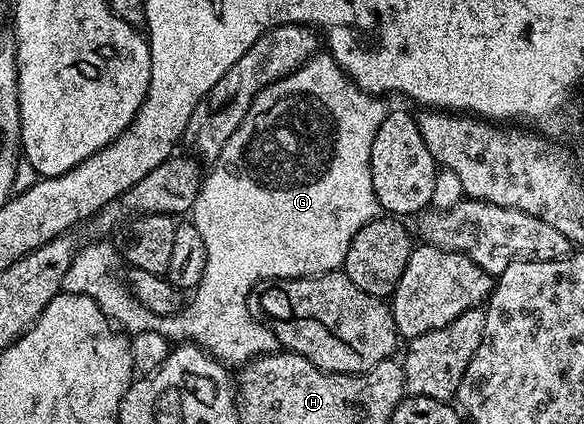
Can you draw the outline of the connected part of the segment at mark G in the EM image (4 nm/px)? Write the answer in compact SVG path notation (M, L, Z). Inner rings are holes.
M323 51L318 55L311 57L310 60L304 62L294 73L288 74L287 77L280 78L279 81L272 82L261 90L252 100L252 105L248 109L248 113L241 120L240 126L237 127L233 135L229 136L228 142L225 143L220 157L217 158L210 166L211 174L202 178L199 194L195 200L195 206L190 211L189 217L193 224L197 227L197 231L201 231L201 239L205 239L205 275L201 279L201 283L197 286L195 298L182 310L182 313L171 314L169 316L157 315L149 311L139 300L135 299L130 288L119 279L115 273L117 267L117 255L114 249L109 245L110 242L90 242L82 246L70 264L69 271L65 273L62 281L75 281L75 294L85 295L92 298L98 306L101 307L102 313L110 320L125 330L128 334L135 336L144 334L145 331L157 331L159 335L165 338L169 343L176 340L175 329L179 329L183 324L189 329L191 337L190 344L198 345L217 361L222 361L228 367L242 367L248 361L252 361L254 357L264 357L266 353L272 352L276 348L275 333L272 329L261 324L257 319L253 319L253 315L247 306L247 297L251 294L254 285L261 281L269 281L272 279L290 279L292 277L317 277L321 273L330 273L338 270L343 264L345 255L349 251L349 243L353 243L353 235L357 235L357 231L361 231L361 227L365 227L365 223L374 221L380 216L381 210L379 200L373 191L373 175L371 174L371 152L373 151L373 135L377 135L377 127L381 127L381 123L385 123L385 115L389 111L389 105L383 102L382 96L374 93L366 93L364 89L359 88L350 77L344 73L343 68L331 57L330 52Z

